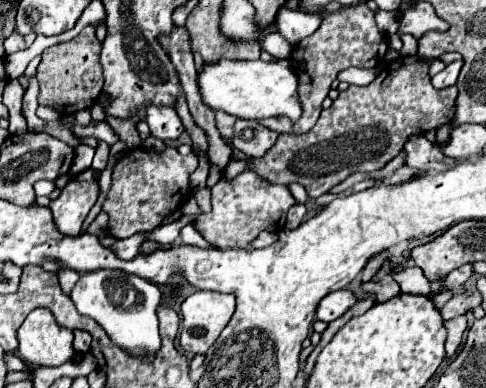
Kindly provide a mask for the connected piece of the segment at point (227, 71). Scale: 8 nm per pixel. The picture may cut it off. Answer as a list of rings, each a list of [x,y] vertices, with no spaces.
[[[219,59],[215,63],[205,63],[197,73],[197,85],[201,99],[213,111],[225,111],[237,119],[265,119],[275,115],[287,115],[297,121],[301,115],[301,105],[297,101],[297,77],[293,77],[293,67],[287,59],[283,61],[239,61],[239,59]]]

